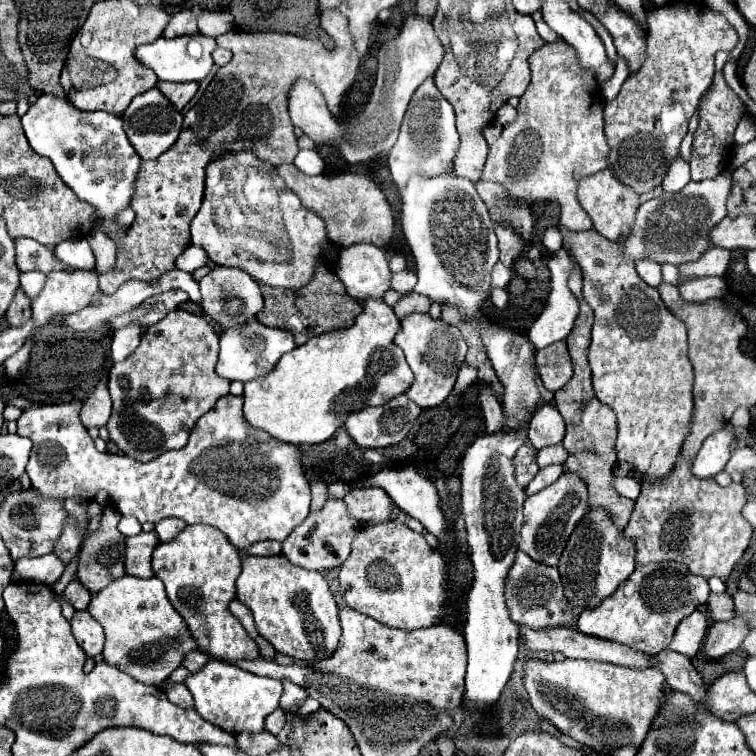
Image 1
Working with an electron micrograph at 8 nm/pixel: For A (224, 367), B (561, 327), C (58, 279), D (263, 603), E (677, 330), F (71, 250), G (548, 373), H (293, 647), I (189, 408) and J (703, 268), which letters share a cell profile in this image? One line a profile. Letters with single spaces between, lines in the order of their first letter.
A
B
C
D H
E
F
G
I
J

